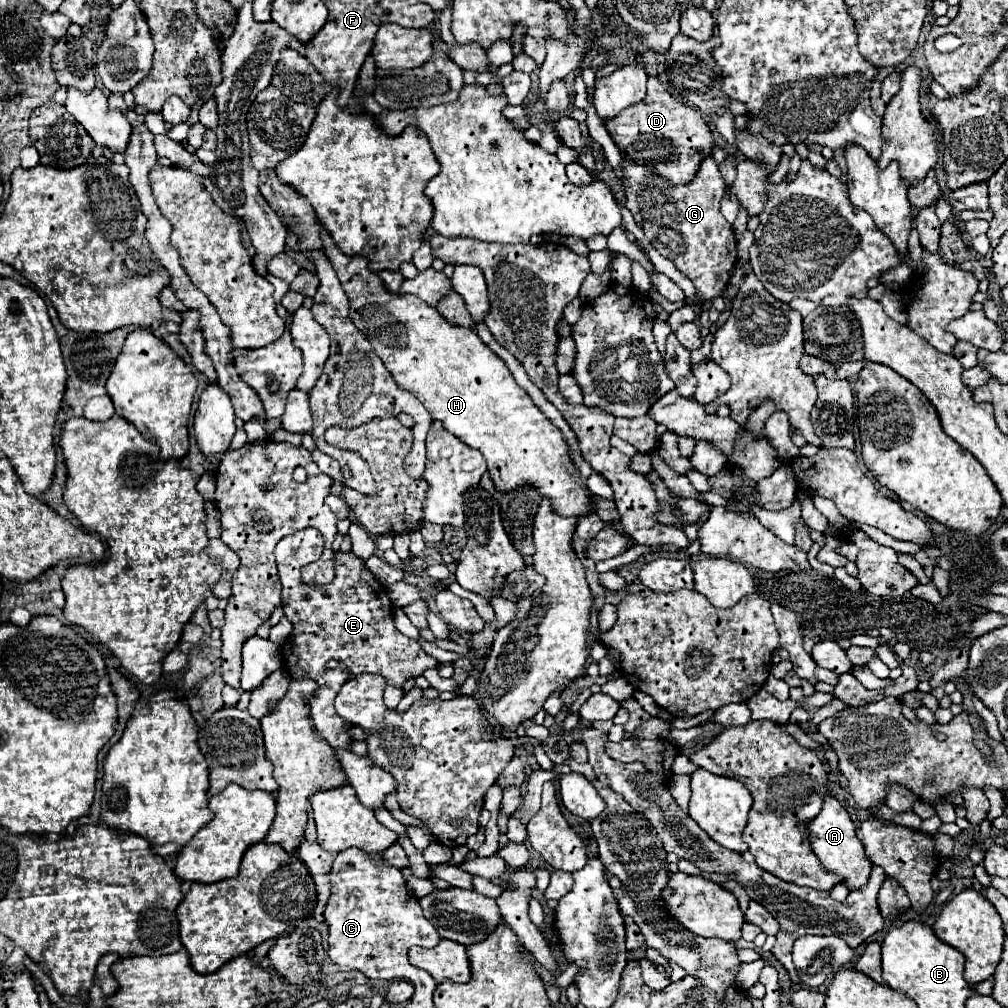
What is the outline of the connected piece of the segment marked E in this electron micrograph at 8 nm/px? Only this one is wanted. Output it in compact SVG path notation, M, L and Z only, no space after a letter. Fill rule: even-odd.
M335 551L333 555L335 555L335 579L329 585L307 585L301 581L301 575L291 575L291 573L279 575L283 585L283 591L281 591L283 611L285 611L285 617L293 623L293 633L283 643L283 665L295 677L311 677L317 681L319 685L317 693L315 697L311 697L311 719L319 735L323 735L333 749L347 749L351 741L347 733L349 725L343 723L343 719L339 719L333 707L335 695L339 693L341 685L347 681L347 673L343 673L343 669L349 669L355 675L379 673L387 679L389 685L403 685L409 677L419 677L425 669L437 667L439 661L427 655L419 641L401 635L395 629L395 623L391 619L391 601L387 597L387 589L369 571L369 567L353 551L347 551L347 553ZM329 659L341 661L343 669L327 669L325 665Z

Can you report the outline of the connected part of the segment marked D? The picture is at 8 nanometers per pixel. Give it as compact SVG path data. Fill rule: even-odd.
M649 77L647 97L641 103L623 109L623 113L613 119L607 119L605 127L621 153L639 165L651 167L655 175L665 177L671 185L691 183L701 161L711 155L715 145L713 133L701 111L677 101L657 77Z

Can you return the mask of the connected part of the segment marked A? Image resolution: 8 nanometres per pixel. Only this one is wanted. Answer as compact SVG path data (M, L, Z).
M827 795L821 813L807 827L811 829L811 847L815 855L819 857L823 869L829 873L837 873L849 891L865 887L869 881L869 873L871 873L871 861L865 857L863 845L855 833L857 827L851 821L849 813L843 809L843 805L835 797Z

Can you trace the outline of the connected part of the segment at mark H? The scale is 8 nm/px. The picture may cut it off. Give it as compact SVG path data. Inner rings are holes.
M321 223L319 231L325 255L349 297L349 317L355 327L367 337L399 387L415 393L431 417L441 421L449 433L483 453L497 491L535 485L543 497L551 499L559 515L591 513L591 495L567 453L563 433L515 383L503 359L473 329L451 325L423 299L389 291L381 277L369 269L365 257L345 255Z

